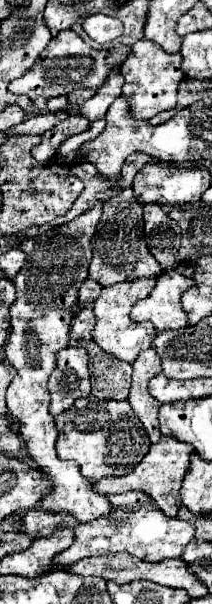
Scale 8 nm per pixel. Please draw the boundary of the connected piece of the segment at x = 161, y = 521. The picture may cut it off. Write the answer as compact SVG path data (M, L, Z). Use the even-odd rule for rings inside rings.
M145 501L137 509L113 507L109 517L99 517L89 523L75 521L71 513L53 513L53 511L43 511L39 507L33 507L27 511L23 521L25 521L25 529L21 529L23 533L37 533L37 529L41 527L57 527L57 525L69 525L75 531L75 543L55 557L57 569L69 567L73 561L79 561L85 557L97 557L97 555L107 555L115 551L127 551L139 559L147 559L153 563L163 559L177 559L181 557L185 545L195 537L195 527L191 523L165 517L165 513L161 513L161 509L153 505L153 501Z

